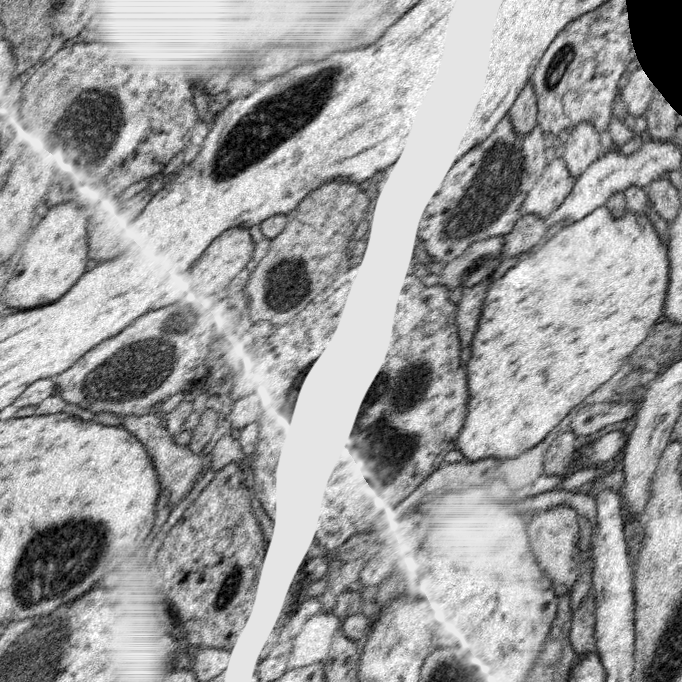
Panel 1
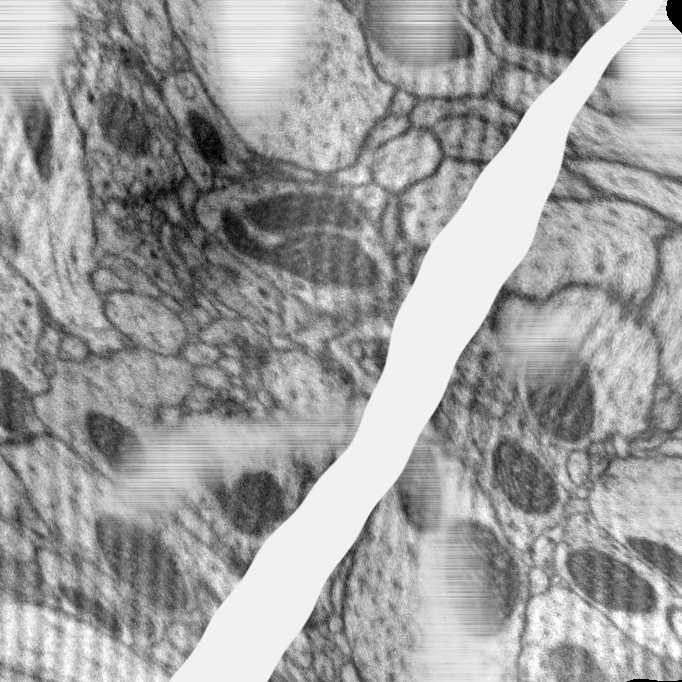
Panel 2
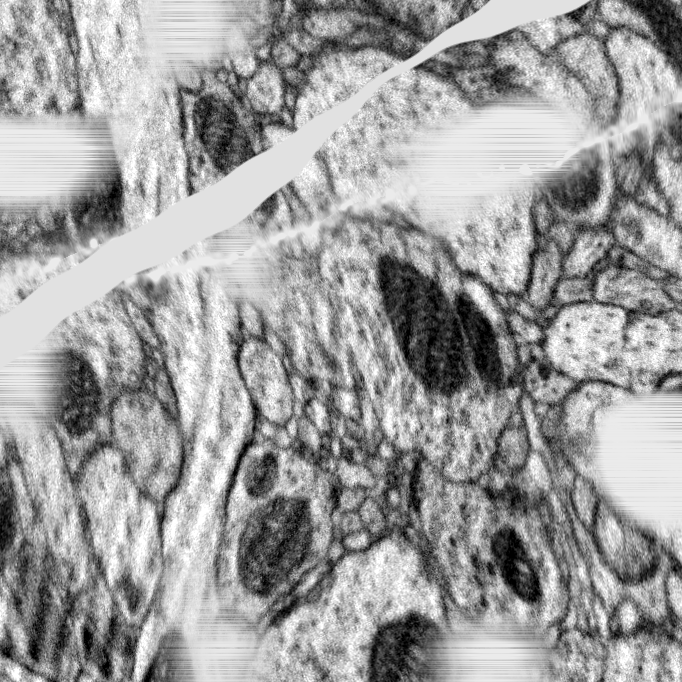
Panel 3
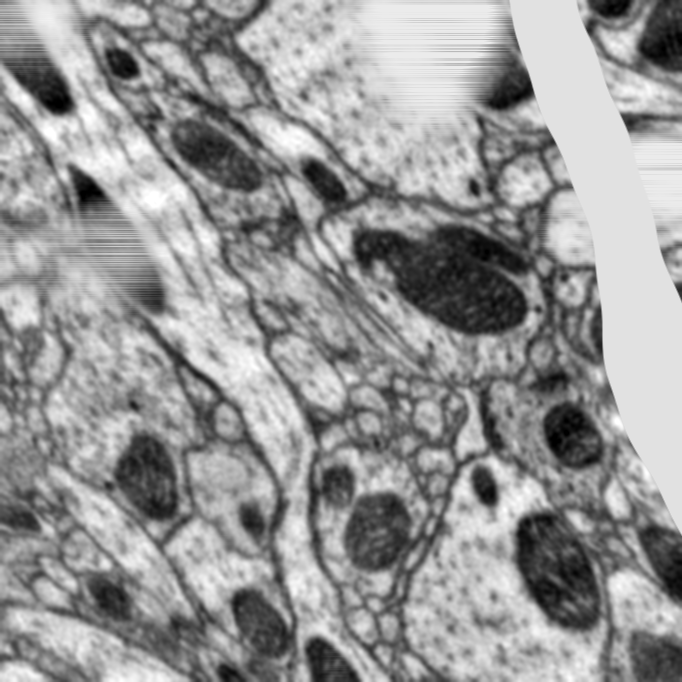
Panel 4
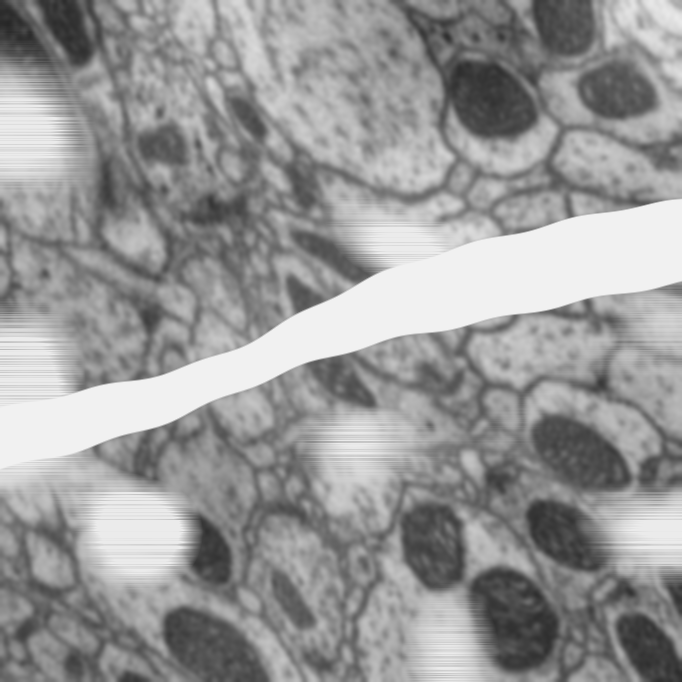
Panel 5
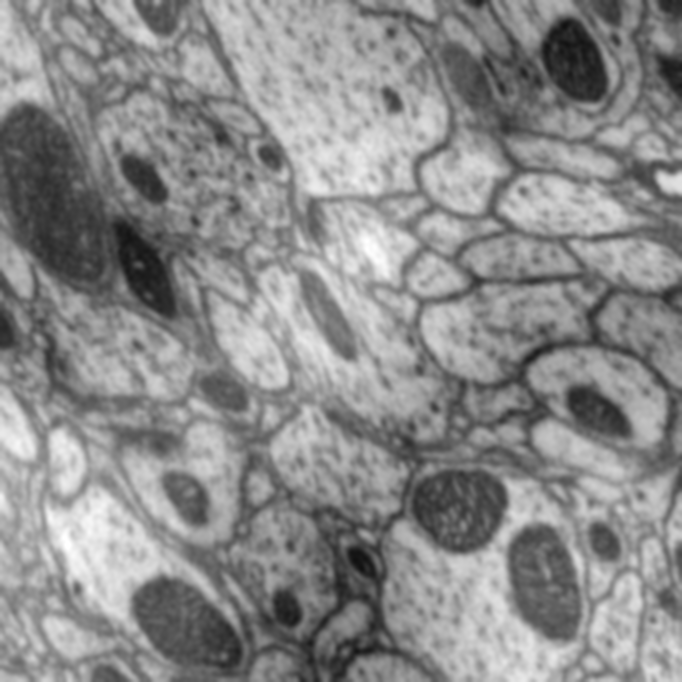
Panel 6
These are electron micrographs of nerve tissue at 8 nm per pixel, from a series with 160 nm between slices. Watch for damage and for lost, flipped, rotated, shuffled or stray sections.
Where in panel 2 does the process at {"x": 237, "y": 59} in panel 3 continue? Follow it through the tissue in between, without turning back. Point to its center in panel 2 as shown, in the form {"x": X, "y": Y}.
{"x": 86, "y": 5}

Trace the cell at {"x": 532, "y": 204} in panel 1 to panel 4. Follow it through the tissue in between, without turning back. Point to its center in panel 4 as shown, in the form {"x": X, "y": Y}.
{"x": 222, "y": 70}

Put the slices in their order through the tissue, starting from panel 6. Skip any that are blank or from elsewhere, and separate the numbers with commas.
6, 5, 2, 4, 3, 1

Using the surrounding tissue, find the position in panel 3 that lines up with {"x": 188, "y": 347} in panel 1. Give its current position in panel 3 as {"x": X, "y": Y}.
{"x": 298, "y": 472}

